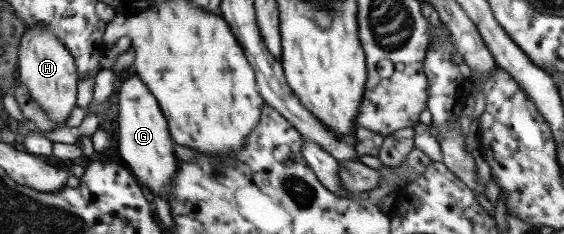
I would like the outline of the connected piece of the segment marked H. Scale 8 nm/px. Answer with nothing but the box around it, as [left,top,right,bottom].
[18,24,80,127]

